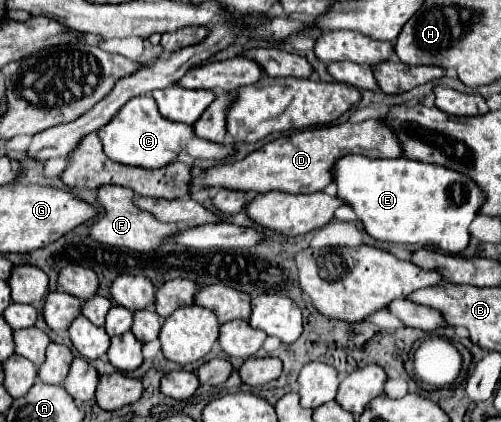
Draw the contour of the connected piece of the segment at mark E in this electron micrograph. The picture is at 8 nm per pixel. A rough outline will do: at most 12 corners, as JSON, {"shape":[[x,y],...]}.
{"shape":[[403,156],[337,160],[337,196],[381,242],[461,254],[485,192]]}

